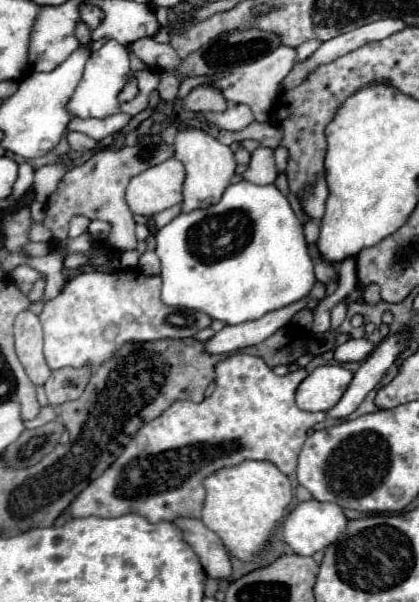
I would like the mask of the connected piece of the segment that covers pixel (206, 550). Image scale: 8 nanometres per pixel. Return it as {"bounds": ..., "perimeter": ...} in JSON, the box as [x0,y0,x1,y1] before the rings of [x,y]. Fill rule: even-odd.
{"bounds":[175,518,231,580],"perimeter":[[[179,518],[175,526],[183,532],[185,542],[189,542],[199,556],[205,572],[213,580],[229,580],[231,578],[231,560],[229,554],[215,532],[211,532],[201,520],[195,518]]]}

